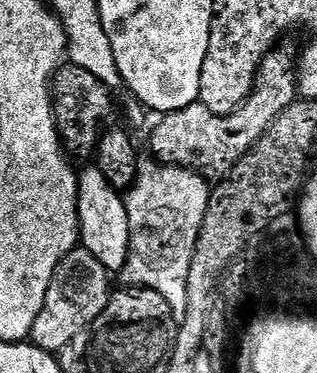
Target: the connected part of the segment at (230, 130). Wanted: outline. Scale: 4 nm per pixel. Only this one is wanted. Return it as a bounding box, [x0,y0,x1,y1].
[151,41,296,181]

